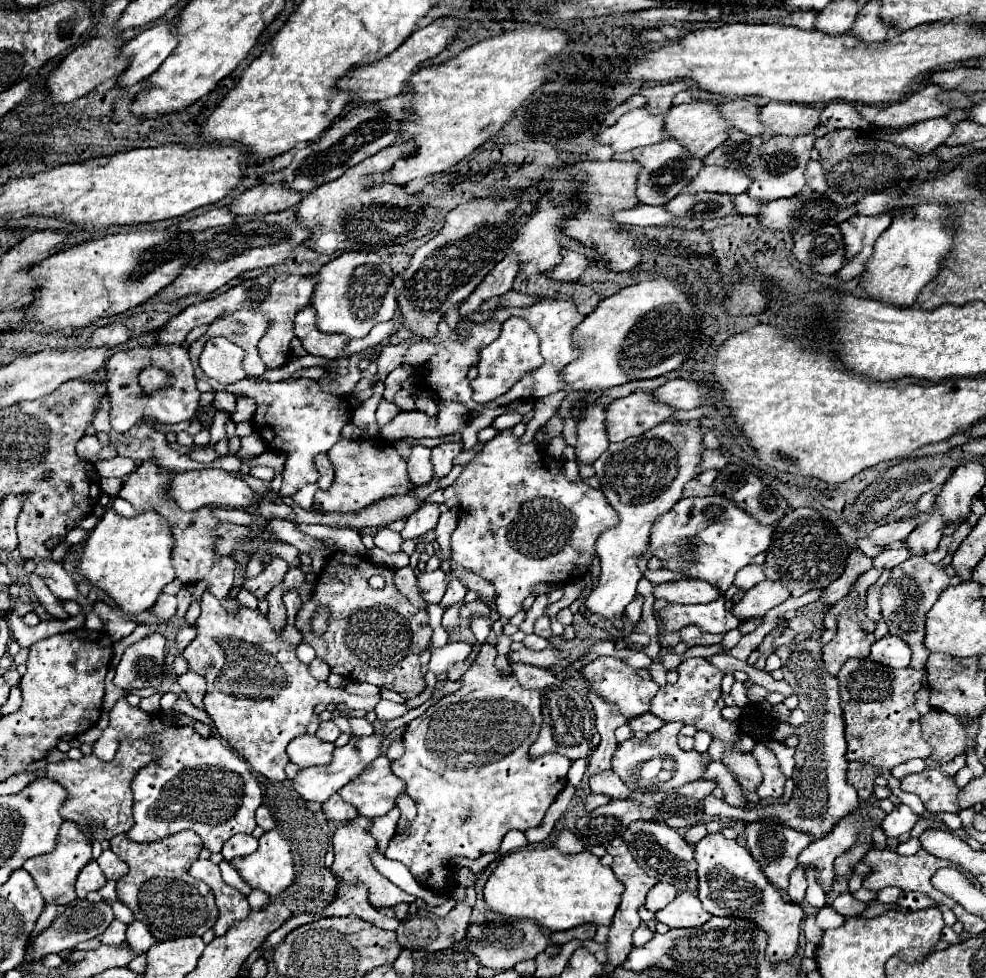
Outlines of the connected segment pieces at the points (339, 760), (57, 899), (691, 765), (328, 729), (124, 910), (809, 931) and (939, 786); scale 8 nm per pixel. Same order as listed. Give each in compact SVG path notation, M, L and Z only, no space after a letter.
M369 735L369 737L353 737L349 745L335 749L333 751L333 761L329 765L317 765L317 767L309 767L309 769L301 769L293 783L293 789L305 799L305 801L317 801L323 803L327 801L327 797L331 797L333 793L337 793L345 783L349 783L351 779L355 779L375 757L381 755L381 743L383 739L377 735Z
M63 823L59 829L59 837L57 837L57 845L51 853L45 853L41 857L33 857L29 861L25 861L23 869L35 879L39 891L43 893L47 903L53 905L69 905L77 899L75 895L75 879L79 875L79 871L91 861L91 841L79 831L79 827L75 823Z
M665 723L659 731L651 733L647 739L627 739L619 743L615 757L613 757L613 771L623 779L623 783L631 791L669 791L675 787L681 787L689 781L701 779L707 761L703 759L701 753L693 751L683 751L677 745L677 735L681 731L683 723Z
M323 721L319 725L317 733L315 733L315 737L319 737L321 741L329 741L329 743L333 743L339 735L341 735L341 731L339 731L339 727L333 721Z
M111 903L111 909L113 909L113 913L115 913L115 919L119 919L121 923L133 923L133 921L135 921L133 913L131 913L129 907L125 907L123 903Z
M811 915L805 919L803 931L805 931L805 937L807 937L807 941L811 941L811 943L815 943L815 945L821 945L821 935L823 935L823 931L815 927L815 919L813 919Z
M927 767L921 773L907 775L901 781L901 789L919 795L927 811L959 813L959 807L955 803L959 789L955 787L953 779L945 777L937 767Z

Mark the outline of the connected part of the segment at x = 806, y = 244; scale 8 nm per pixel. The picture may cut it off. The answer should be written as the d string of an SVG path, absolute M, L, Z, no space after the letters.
M825 225L801 237L793 245L797 261L809 265L815 273L833 275L845 261L845 243L837 225Z

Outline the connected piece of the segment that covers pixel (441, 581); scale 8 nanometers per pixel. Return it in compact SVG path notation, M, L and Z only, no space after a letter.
M441 569L417 573L417 587L425 603L441 603L445 595L445 573Z

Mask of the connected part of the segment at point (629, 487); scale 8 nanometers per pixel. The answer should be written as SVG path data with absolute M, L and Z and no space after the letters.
M665 421L643 435L629 437L621 443L611 443L609 449L593 463L601 491L609 505L619 513L621 523L607 529L597 539L601 575L597 579L599 583L585 599L585 609L611 621L615 629L623 629L625 607L635 599L637 583L641 579L637 557L647 551L651 525L681 499L685 483L697 477L695 469L703 449L703 429Z

